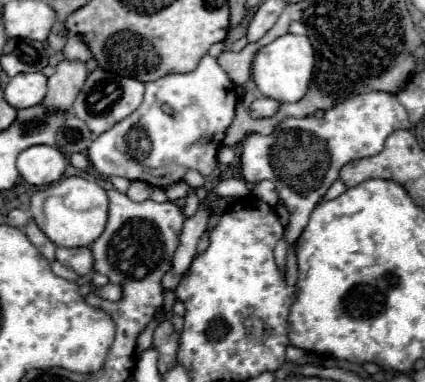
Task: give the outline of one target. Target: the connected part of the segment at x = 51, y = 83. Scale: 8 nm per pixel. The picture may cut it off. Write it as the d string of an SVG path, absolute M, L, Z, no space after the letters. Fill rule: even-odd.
M60 61L54 67L54 75L48 77L48 93L44 97L44 105L56 111L68 111L72 107L72 101L80 93L86 77L88 69L82 61Z

